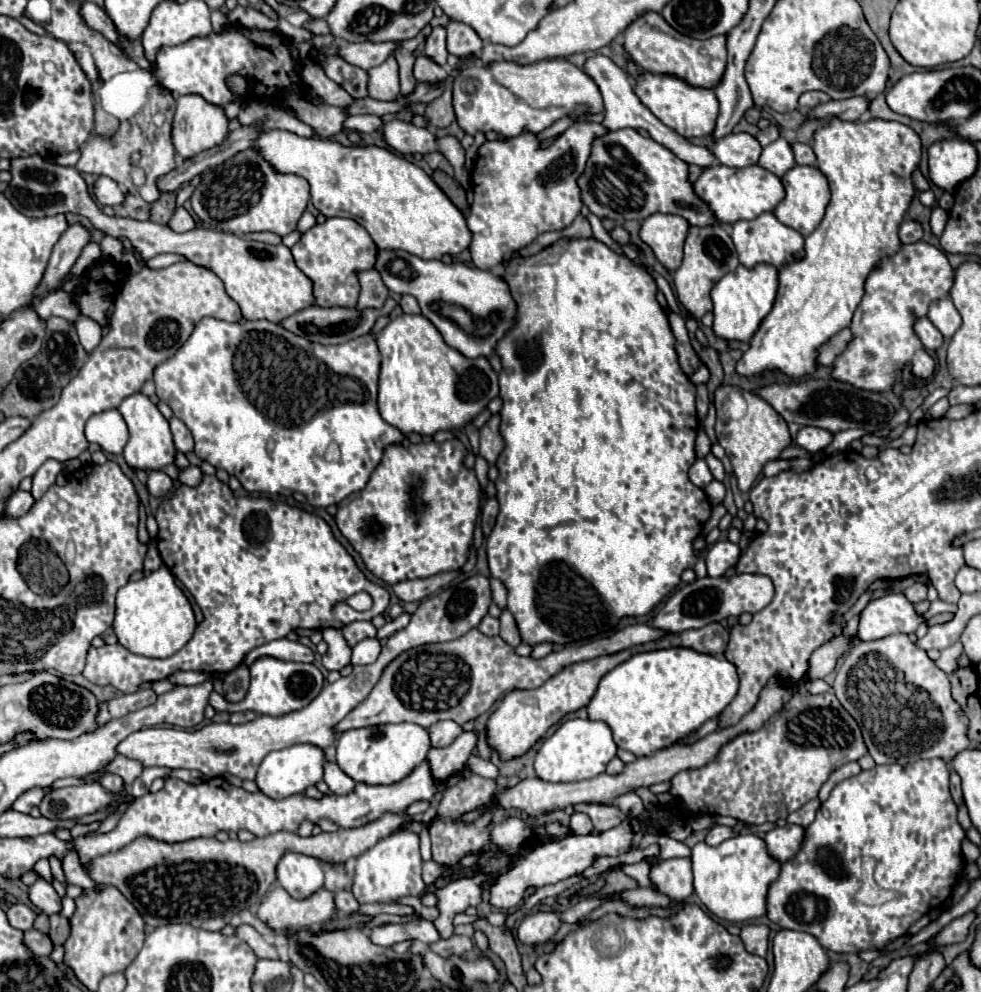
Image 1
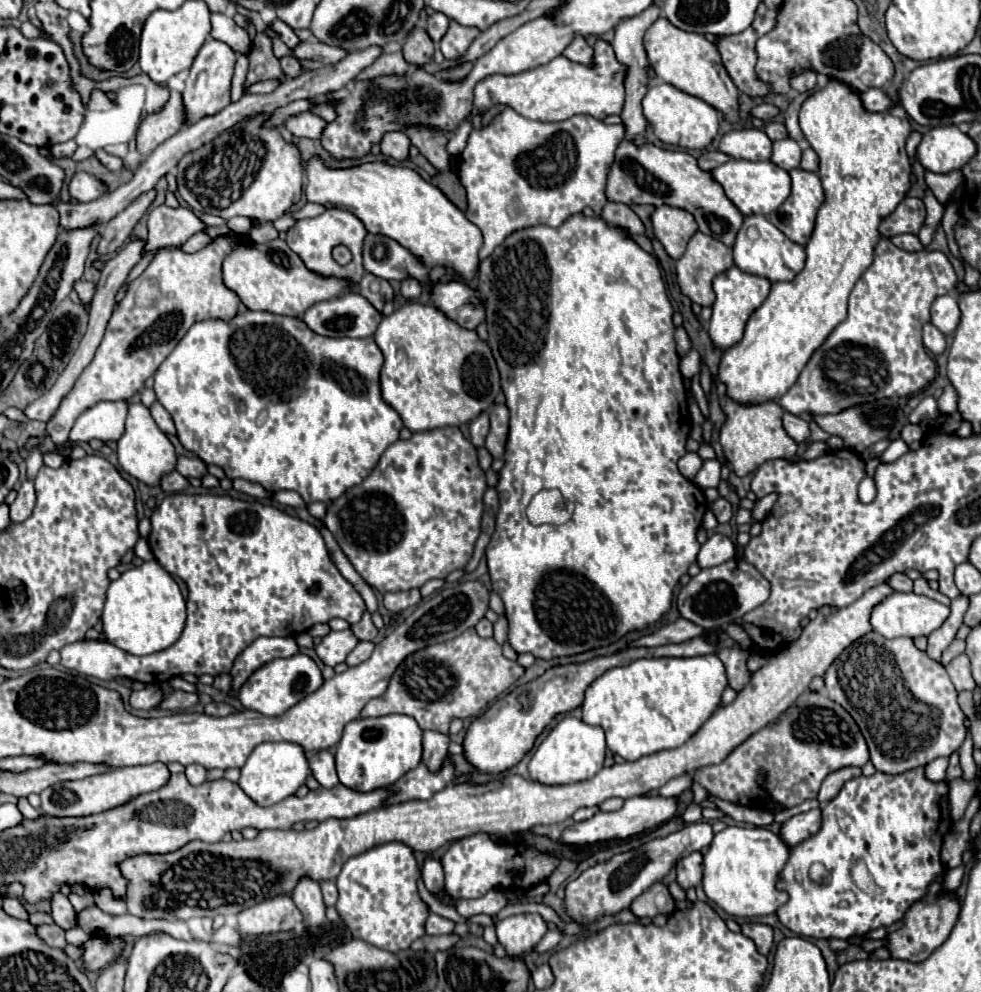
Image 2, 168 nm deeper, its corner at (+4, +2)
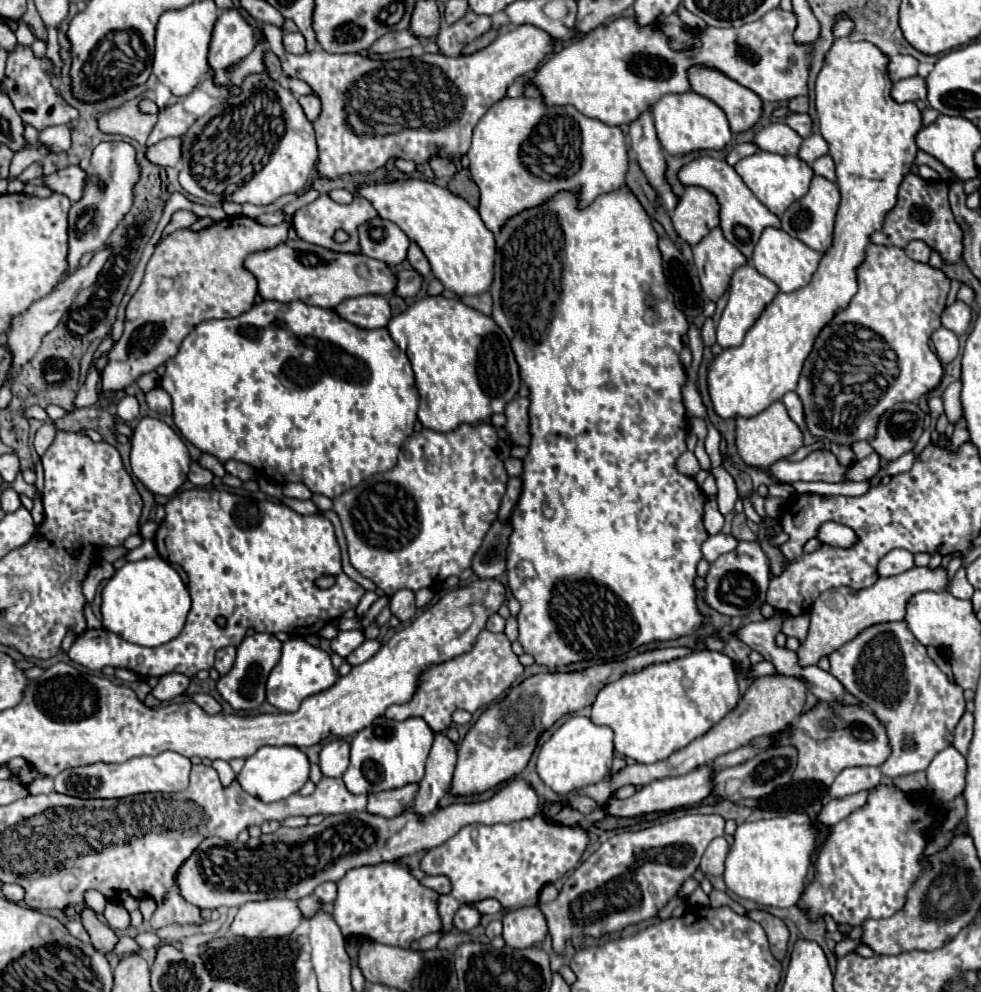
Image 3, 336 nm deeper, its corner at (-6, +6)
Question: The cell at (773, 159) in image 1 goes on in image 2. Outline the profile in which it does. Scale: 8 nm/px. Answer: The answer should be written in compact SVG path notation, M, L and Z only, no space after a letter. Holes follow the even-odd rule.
M783 138L783 140L773 142L773 152L771 152L773 164L789 172L791 168L799 166L799 160L801 160L801 146L795 140Z

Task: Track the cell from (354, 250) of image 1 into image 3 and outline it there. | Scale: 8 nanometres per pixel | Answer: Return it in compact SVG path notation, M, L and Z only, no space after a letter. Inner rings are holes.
M321 194L317 200L313 200L311 204L299 208L295 214L293 214L293 228L297 232L297 236L305 242L311 242L311 244L317 244L317 246L323 246L323 248L329 248L329 250L335 250L335 252L361 252L359 250L359 240L355 238L355 226L359 226L359 222L367 222L371 218L375 218L377 212L375 208L371 206L369 200L365 198L355 198L351 204L343 206L343 204L337 204L335 200L329 198L329 194ZM335 230L345 230L349 234L349 240L339 244L335 242L333 234Z

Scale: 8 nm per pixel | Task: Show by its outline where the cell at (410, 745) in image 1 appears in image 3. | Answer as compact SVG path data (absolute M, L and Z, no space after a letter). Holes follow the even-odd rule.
M385 716L377 718L371 726L353 736L351 762L343 774L347 790L351 794L373 794L403 788L407 784L419 784L425 774L425 762L433 738L435 734L423 718L407 718L407 722L395 722Z

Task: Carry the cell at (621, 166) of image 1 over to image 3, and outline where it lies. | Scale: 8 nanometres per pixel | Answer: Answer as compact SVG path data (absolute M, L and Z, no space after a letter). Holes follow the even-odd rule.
M701 156L697 160L693 160L691 164L683 166L679 172L679 180L685 186L701 186L707 188L709 192L713 192L721 204L721 230L725 234L725 238L745 256L751 258L753 248L761 236L761 232L765 228L781 228L781 222L775 214L771 214L767 210L765 204L761 204L755 194L745 186L745 182L739 178L739 174L735 172L733 166L729 166L725 160L715 160L709 156Z

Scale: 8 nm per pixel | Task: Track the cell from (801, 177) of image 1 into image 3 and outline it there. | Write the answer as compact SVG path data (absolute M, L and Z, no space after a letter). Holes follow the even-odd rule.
M813 176L811 180L811 188L809 192L793 202L785 214L781 216L781 228L801 240L803 244L807 244L809 248L817 250L817 252L827 252L833 244L833 226L835 226L835 214L837 214L837 206L839 206L839 188L835 182L829 182L827 178L823 176Z

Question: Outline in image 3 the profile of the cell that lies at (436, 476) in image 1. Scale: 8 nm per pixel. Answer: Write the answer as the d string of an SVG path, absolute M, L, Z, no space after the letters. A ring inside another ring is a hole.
M463 424L445 434L425 428L403 442L395 468L375 474L335 498L333 510L341 518L353 568L373 580L387 596L401 588L417 592L467 570L479 542L483 542L483 534L497 518L509 480L495 444L497 428L493 424Z

